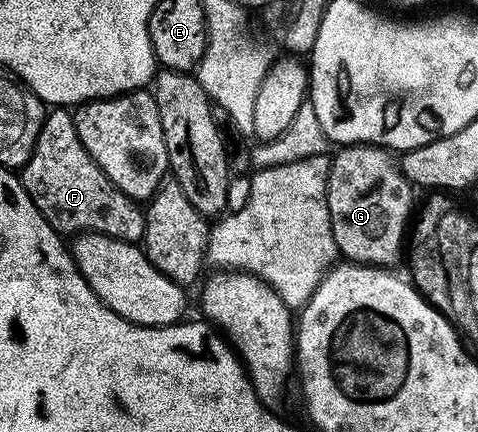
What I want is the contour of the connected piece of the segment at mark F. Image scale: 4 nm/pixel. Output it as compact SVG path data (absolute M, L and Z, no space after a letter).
M53 108L46 113L35 148L20 167L19 177L27 196L31 196L31 204L39 208L43 220L62 236L88 232L106 234L134 244L145 237L144 209L115 188L115 184L107 180L103 168L91 160L87 148L83 148L79 140L79 132L75 132L73 116L68 109Z

